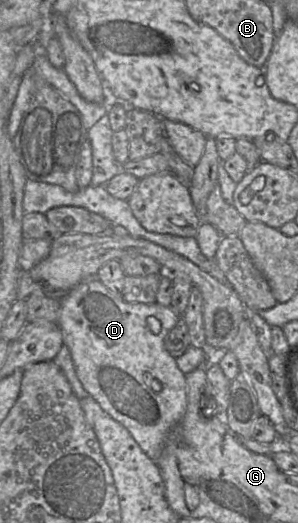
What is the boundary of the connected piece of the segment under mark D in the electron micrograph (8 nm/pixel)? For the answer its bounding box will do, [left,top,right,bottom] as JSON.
[58,278,187,461]

